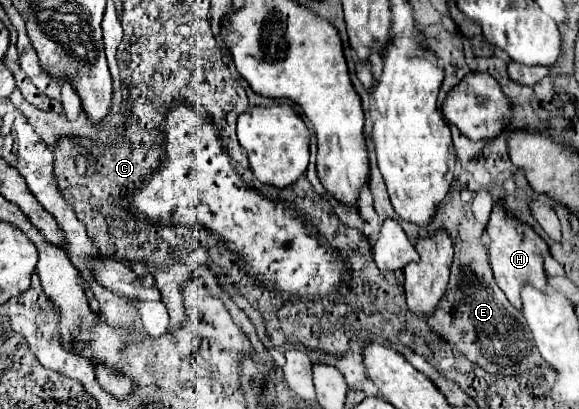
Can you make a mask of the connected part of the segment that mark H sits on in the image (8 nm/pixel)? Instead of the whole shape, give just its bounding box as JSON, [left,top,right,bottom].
[487,204,549,310]

